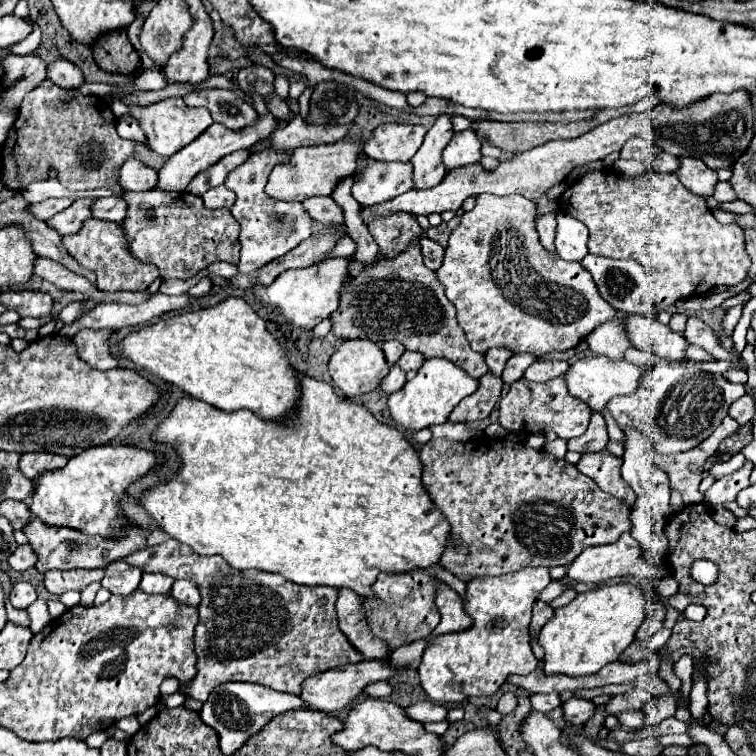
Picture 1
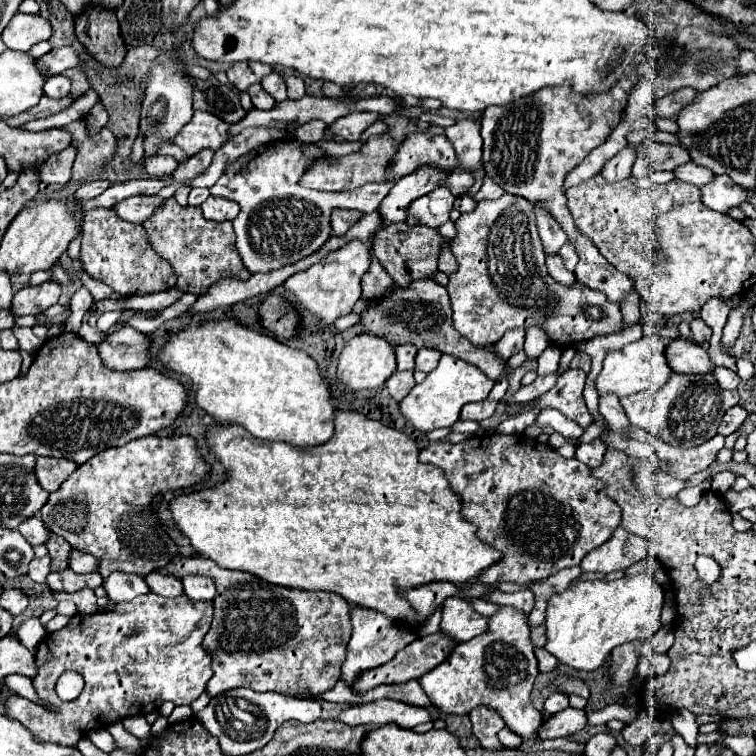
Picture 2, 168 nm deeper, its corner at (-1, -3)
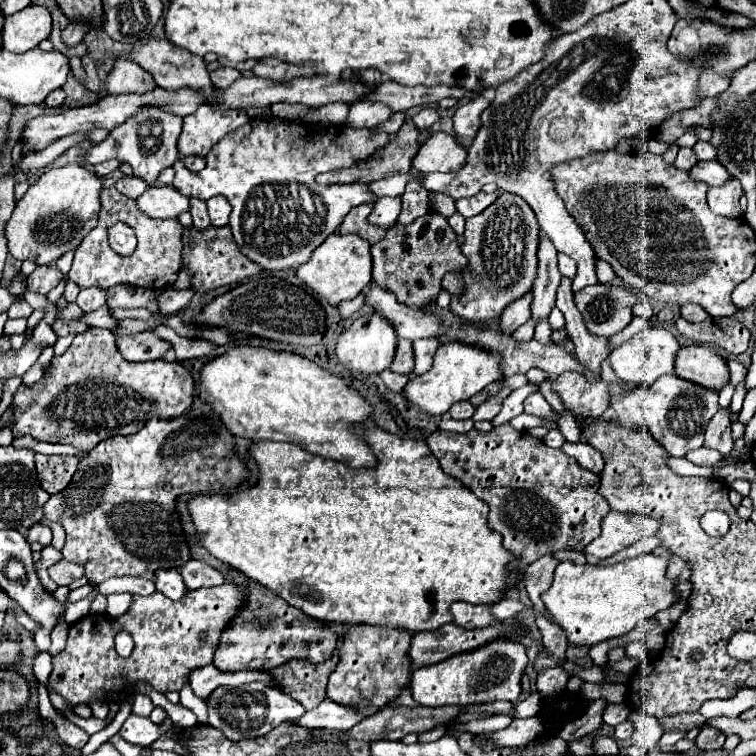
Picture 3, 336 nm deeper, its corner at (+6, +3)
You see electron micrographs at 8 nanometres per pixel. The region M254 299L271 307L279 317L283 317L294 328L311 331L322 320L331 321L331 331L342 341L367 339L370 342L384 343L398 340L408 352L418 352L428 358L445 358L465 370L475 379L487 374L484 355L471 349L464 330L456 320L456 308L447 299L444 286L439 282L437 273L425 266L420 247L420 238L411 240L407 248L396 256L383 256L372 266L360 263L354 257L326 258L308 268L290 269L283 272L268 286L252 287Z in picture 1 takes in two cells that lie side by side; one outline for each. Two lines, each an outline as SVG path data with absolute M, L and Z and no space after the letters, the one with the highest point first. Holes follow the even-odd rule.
M420 238L411 240L407 248L396 256L383 256L372 266L360 263L354 257L348 259L348 277L340 288L340 304L336 312L329 315L331 331L342 341L367 339L370 342L384 343L388 340L398 340L408 352L418 352L428 358L445 358L465 370L475 379L487 374L484 355L471 349L464 330L456 320L456 308L447 299L444 286L439 282L437 273L425 266L420 247Z
M348 257L326 258L308 268L283 272L268 286L253 286L252 294L257 302L271 307L294 328L311 331L314 326L336 312L340 304L340 288L347 277Z

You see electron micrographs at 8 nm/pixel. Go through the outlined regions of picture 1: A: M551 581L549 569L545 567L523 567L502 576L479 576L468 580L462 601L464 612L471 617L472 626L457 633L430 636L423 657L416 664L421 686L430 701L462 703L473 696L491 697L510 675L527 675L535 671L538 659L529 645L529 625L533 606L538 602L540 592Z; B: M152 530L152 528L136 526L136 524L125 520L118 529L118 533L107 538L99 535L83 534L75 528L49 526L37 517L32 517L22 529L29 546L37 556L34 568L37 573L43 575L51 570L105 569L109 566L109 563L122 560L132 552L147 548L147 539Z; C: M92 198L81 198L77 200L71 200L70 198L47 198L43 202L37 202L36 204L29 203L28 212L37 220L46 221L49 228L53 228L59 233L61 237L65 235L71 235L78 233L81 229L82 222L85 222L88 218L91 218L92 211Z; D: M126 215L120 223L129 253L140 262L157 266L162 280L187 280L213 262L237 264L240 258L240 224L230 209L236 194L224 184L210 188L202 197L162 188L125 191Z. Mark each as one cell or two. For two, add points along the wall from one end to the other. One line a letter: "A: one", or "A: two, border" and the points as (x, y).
A: one
B: one
C: two, border (73, 200), (66, 207), (45, 220)
D: two, border (202, 197), (202, 201), (209, 208), (226, 207), (229, 209)

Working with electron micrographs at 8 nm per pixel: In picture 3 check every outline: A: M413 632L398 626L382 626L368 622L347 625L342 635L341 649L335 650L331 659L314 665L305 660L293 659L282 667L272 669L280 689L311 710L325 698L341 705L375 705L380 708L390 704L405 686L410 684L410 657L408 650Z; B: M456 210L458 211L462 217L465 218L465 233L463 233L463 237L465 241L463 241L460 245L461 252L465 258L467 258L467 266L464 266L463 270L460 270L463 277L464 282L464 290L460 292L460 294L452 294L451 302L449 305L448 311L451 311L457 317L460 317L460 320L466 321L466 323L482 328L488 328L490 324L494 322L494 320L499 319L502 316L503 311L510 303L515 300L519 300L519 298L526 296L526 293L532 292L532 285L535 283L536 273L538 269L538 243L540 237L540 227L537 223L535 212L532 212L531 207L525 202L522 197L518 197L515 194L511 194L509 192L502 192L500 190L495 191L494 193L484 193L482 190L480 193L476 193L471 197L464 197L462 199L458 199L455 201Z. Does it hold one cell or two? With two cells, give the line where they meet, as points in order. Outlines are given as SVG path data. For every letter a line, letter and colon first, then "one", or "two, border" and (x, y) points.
A: two, border (338, 650), (338, 660), (327, 677), (326, 697)
B: two, border (501, 191), (486, 207), (477, 214), (469, 216), (466, 220)

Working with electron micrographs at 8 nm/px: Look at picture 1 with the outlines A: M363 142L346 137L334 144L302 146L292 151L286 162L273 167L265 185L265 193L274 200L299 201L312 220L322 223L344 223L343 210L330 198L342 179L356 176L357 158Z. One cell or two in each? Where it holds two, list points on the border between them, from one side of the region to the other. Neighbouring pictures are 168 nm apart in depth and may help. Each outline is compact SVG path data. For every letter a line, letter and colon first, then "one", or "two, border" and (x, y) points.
A: two, border (329, 196), (313, 195), (301, 201)

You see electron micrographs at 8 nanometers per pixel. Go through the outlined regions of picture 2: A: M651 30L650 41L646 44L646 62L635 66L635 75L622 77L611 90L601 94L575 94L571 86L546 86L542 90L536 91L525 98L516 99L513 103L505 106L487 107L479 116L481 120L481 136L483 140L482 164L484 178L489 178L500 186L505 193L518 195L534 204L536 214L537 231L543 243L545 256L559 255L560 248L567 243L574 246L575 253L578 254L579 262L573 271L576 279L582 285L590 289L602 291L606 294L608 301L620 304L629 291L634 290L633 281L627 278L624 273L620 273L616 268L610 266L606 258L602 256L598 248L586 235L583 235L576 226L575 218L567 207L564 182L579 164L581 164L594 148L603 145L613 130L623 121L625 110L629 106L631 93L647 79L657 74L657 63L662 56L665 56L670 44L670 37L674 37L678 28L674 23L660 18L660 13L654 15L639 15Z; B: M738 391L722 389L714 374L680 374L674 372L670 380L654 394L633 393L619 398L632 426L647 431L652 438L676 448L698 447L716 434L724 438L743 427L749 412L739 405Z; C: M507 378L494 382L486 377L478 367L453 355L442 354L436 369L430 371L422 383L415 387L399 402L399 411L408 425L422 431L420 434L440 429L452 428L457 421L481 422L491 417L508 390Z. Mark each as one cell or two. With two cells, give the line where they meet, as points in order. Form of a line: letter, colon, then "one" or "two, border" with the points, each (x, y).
A: two, border (534, 204), (537, 203), (559, 225), (565, 233), (567, 241)
B: two, border (738, 405), (732, 406), (721, 417), (721, 420), (716, 425), (717, 433)
C: two, border (495, 382), (489, 393), (482, 400), (467, 403), (460, 410), (459, 419)

